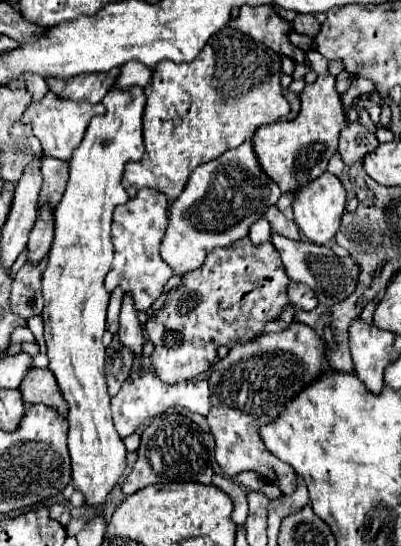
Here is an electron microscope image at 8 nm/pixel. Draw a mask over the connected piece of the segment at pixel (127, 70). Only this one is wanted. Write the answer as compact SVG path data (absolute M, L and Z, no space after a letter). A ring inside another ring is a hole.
M128 61L124 67L122 67L122 75L118 77L118 81L114 83L114 87L118 91L126 91L134 85L138 87L146 87L150 85L152 81L152 67L144 67L144 63L136 63L136 61Z

